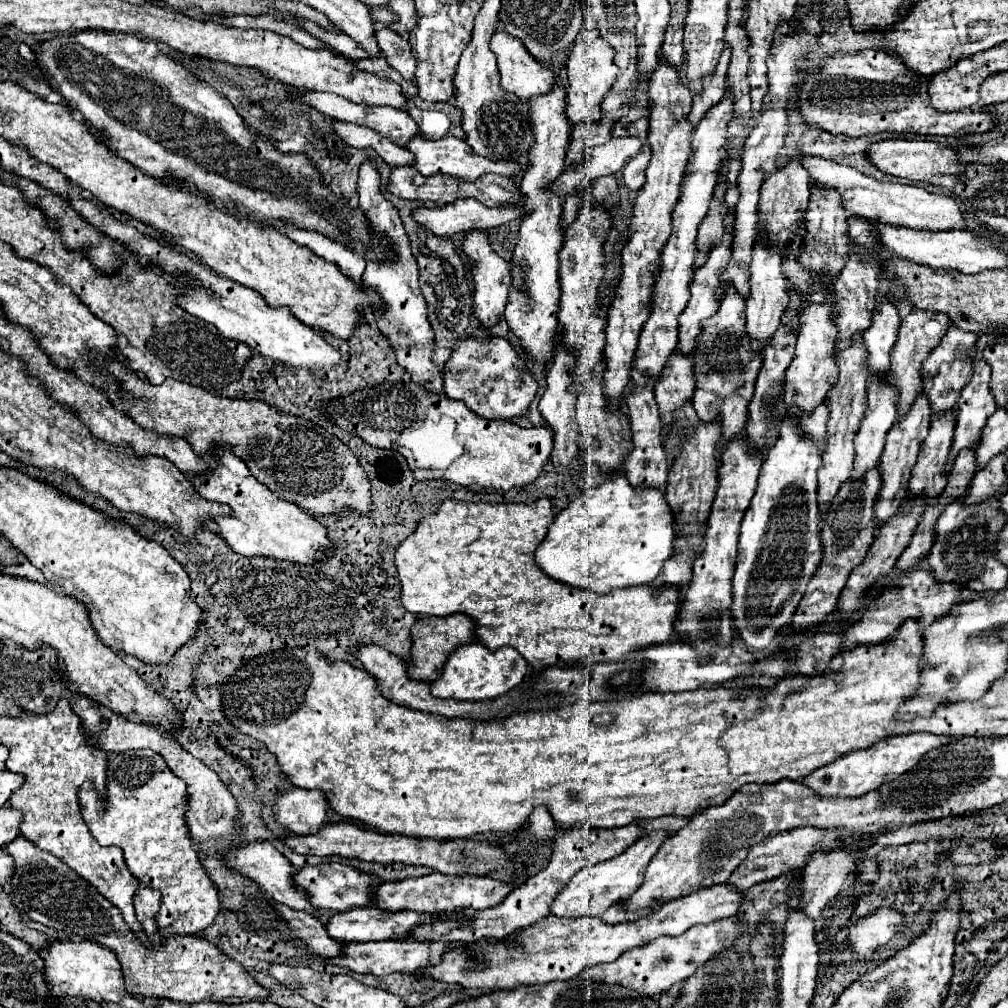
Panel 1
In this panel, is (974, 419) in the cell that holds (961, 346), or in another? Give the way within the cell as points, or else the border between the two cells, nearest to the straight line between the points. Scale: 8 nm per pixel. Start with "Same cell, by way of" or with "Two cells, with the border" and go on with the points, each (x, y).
Two cells, with the border (956, 409), (961, 390), (965, 387), (965, 384), (968, 384), (973, 375), (976, 355)

